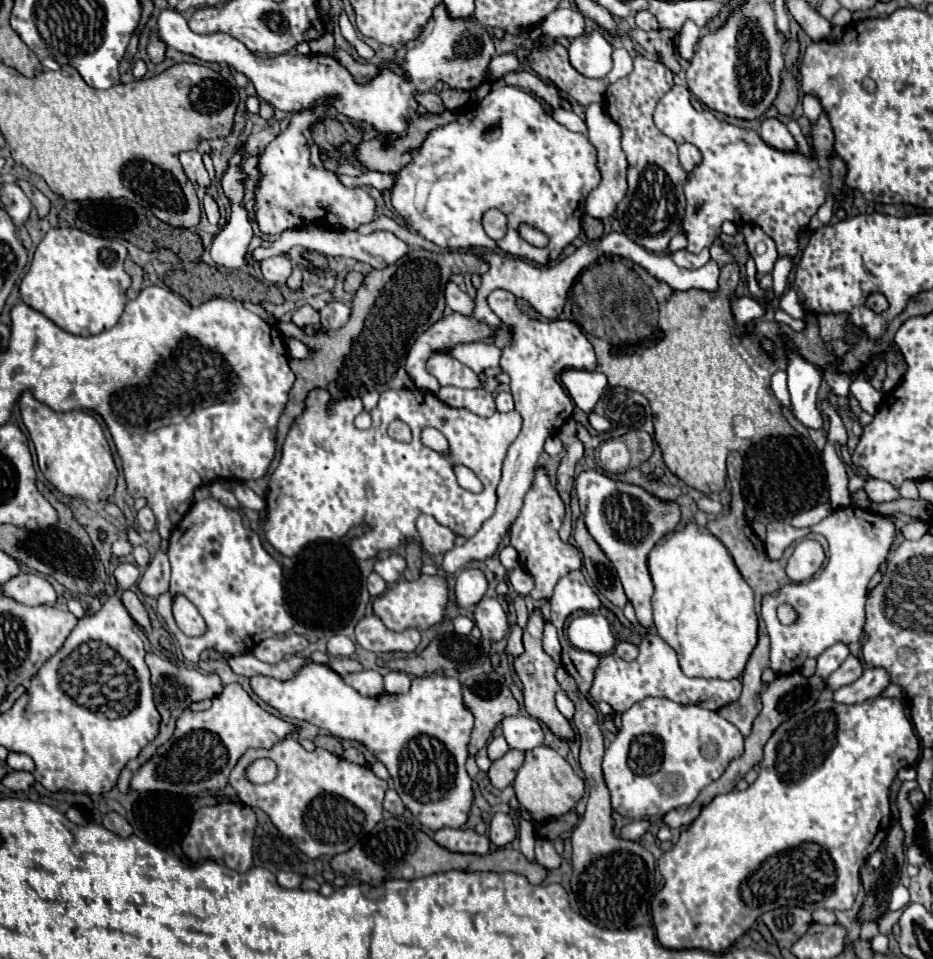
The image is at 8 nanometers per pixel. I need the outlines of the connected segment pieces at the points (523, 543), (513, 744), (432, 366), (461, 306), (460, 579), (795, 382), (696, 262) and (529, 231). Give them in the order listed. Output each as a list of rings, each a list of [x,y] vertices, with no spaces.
[[[537,466],[533,484],[531,484],[529,492],[525,494],[521,512],[519,512],[519,516],[515,518],[515,522],[511,524],[511,530],[509,530],[511,546],[519,552],[519,562],[527,568],[527,572],[535,580],[535,588],[531,590],[531,596],[535,600],[549,600],[557,580],[563,578],[565,574],[569,574],[571,570],[581,568],[579,550],[575,546],[561,542],[561,538],[559,538],[559,528],[561,528],[561,522],[563,522],[563,516],[565,516],[565,504],[563,504],[559,492],[555,490],[555,486],[549,480],[547,468]]]
[[[521,714],[509,716],[501,722],[501,726],[503,726],[503,736],[505,736],[509,748],[515,748],[515,750],[527,752],[527,750],[541,746],[545,740],[539,720],[535,720],[531,716],[521,716]]]
[[[443,354],[433,356],[431,360],[427,360],[427,370],[441,382],[441,386],[447,386],[447,384],[453,384],[459,388],[479,388],[481,386],[477,374],[451,356],[443,356]]]
[[[449,280],[447,286],[445,286],[445,302],[453,312],[463,312],[463,314],[473,312],[471,296],[467,292],[463,292],[453,280]]]
[[[463,568],[457,576],[457,584],[455,584],[455,596],[457,596],[457,604],[459,606],[471,606],[477,604],[485,592],[487,592],[487,576],[483,570],[479,568]]]
[[[795,350],[789,352],[787,382],[791,394],[791,410],[795,418],[807,428],[823,428],[825,422],[817,408],[817,390],[821,384],[821,374],[813,364],[805,362]]]
[[[679,250],[679,252],[673,252],[671,258],[681,268],[701,268],[703,264],[707,264],[711,260],[709,250],[703,250],[701,254],[691,254],[687,250]]]
[[[521,226],[519,228],[519,234],[533,246],[545,246],[547,244],[547,236],[543,236],[543,232],[539,232],[537,228],[531,228],[531,226]]]

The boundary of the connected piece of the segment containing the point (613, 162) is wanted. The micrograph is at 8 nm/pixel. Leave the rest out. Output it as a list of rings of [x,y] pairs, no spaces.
[[[595,102],[589,104],[585,110],[585,124],[587,124],[587,134],[589,134],[589,142],[595,146],[597,150],[597,168],[601,172],[601,184],[587,196],[587,214],[591,214],[593,218],[607,218],[615,212],[617,204],[623,200],[625,192],[627,192],[627,156],[621,148],[621,126],[609,116],[609,112],[605,110],[603,102]]]

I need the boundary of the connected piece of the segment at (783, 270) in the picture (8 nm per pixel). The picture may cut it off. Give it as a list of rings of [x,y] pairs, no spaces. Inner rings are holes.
[[[787,256],[779,257],[775,263],[773,272],[771,272],[771,276],[773,276],[773,294],[775,294],[777,300],[783,296],[783,292],[787,288],[787,274],[790,273],[793,264],[791,258]]]

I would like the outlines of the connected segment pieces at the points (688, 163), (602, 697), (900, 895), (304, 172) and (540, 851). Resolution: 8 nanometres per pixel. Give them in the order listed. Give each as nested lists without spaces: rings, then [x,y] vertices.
[[[681,144],[681,146],[679,146],[679,160],[681,160],[681,166],[683,166],[687,172],[691,172],[695,166],[701,164],[703,156],[701,156],[701,152],[699,152],[693,144]]]
[[[645,634],[639,644],[639,656],[633,662],[625,662],[615,654],[599,656],[595,668],[593,686],[589,696],[595,704],[607,702],[615,712],[625,712],[635,702],[647,696],[663,696],[679,704],[697,704],[707,710],[719,710],[727,704],[733,704],[741,696],[739,680],[705,680],[705,678],[687,678],[677,662],[675,650],[661,640],[657,634]]]
[[[898,883],[891,891],[891,898],[889,898],[889,908],[891,910],[899,910],[903,906],[909,904],[909,892],[902,883]]]
[[[329,98],[315,100],[311,108],[303,108],[291,116],[285,132],[281,132],[261,154],[261,182],[257,188],[257,222],[263,234],[281,234],[283,230],[319,224],[325,228],[357,230],[375,218],[375,202],[363,188],[345,188],[337,176],[325,168],[315,168],[309,162],[309,142],[303,130],[311,130],[317,122],[327,118]]]
[[[537,838],[535,840],[535,856],[537,856],[537,862],[547,870],[547,872],[553,872],[561,866],[561,858],[559,854],[555,852],[553,844],[549,840],[543,840],[543,838]]]

